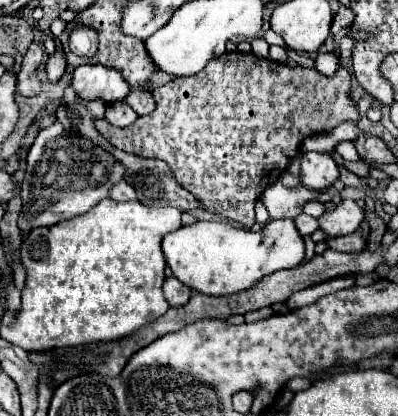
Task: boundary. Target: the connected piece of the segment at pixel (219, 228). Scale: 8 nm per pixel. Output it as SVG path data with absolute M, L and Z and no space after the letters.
M272 219L260 231L240 229L240 227L234 227L228 223L220 223L220 221L198 221L194 225L180 227L178 231L168 233L162 239L162 251L164 251L168 267L172 269L176 279L180 279L184 285L188 285L190 289L196 289L200 293L206 293L206 295L229 296L232 293L251 288L254 281L260 281L264 275L300 265L304 259L304 239L298 233L292 219Z

